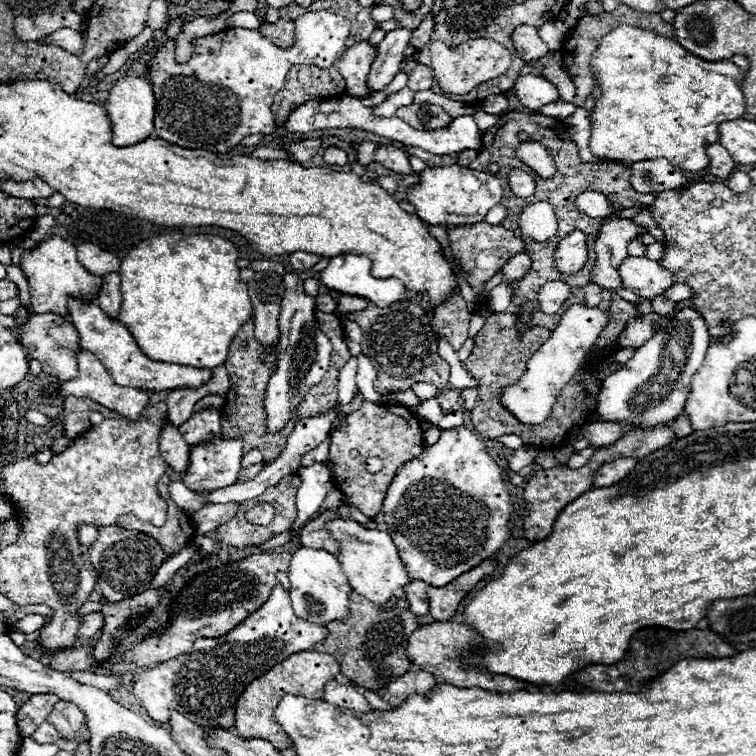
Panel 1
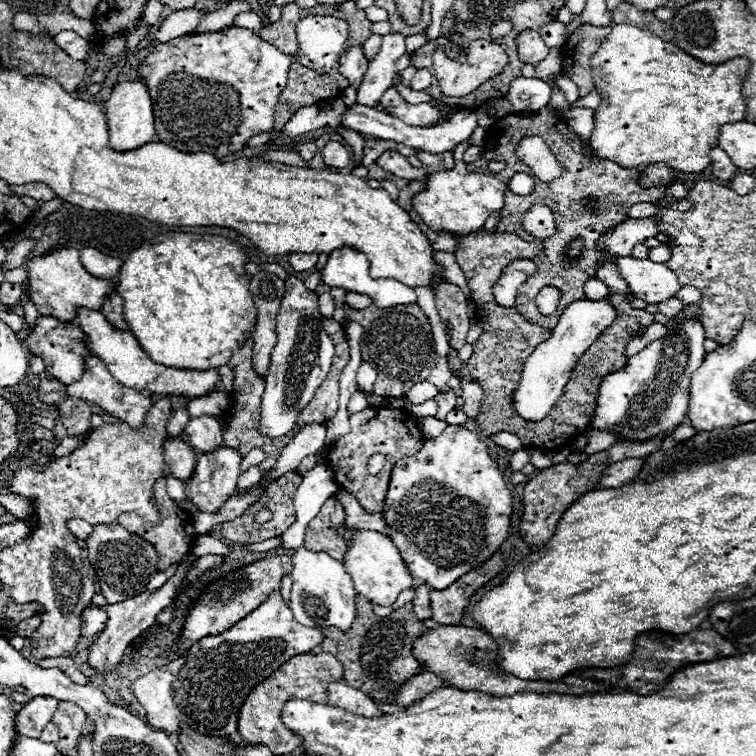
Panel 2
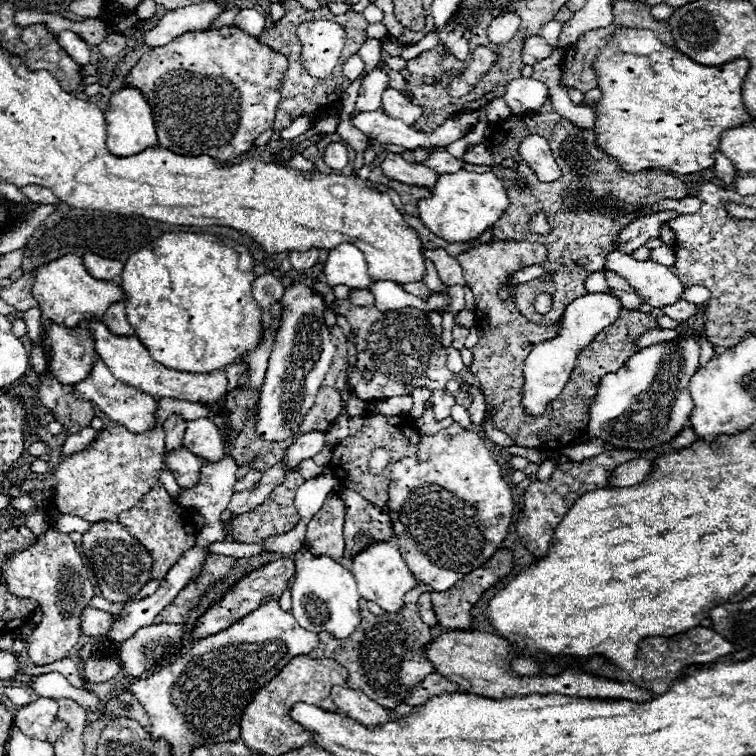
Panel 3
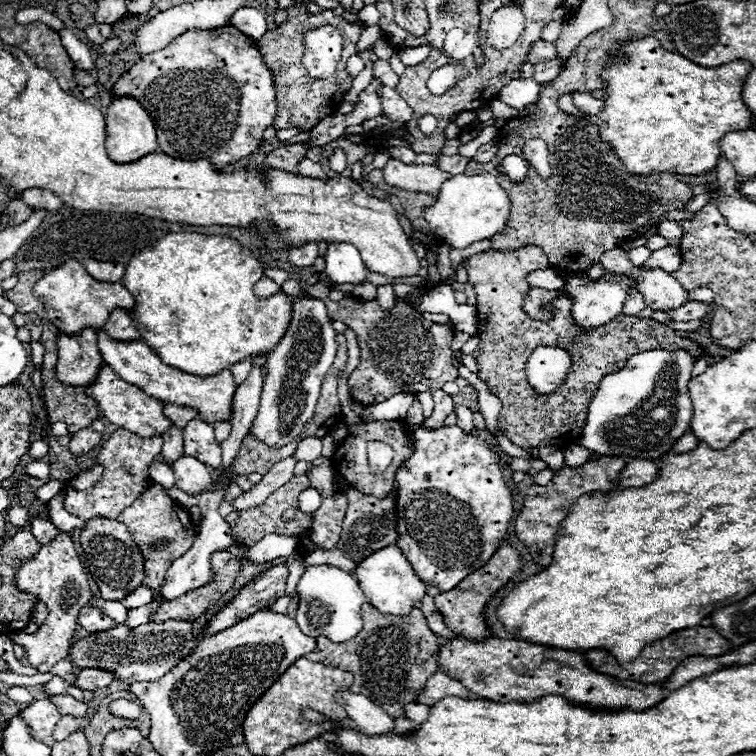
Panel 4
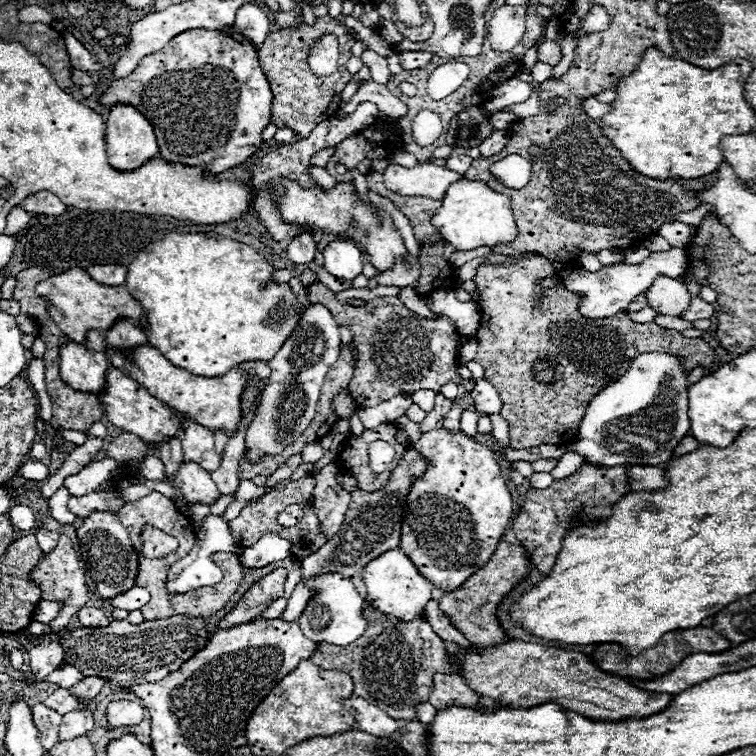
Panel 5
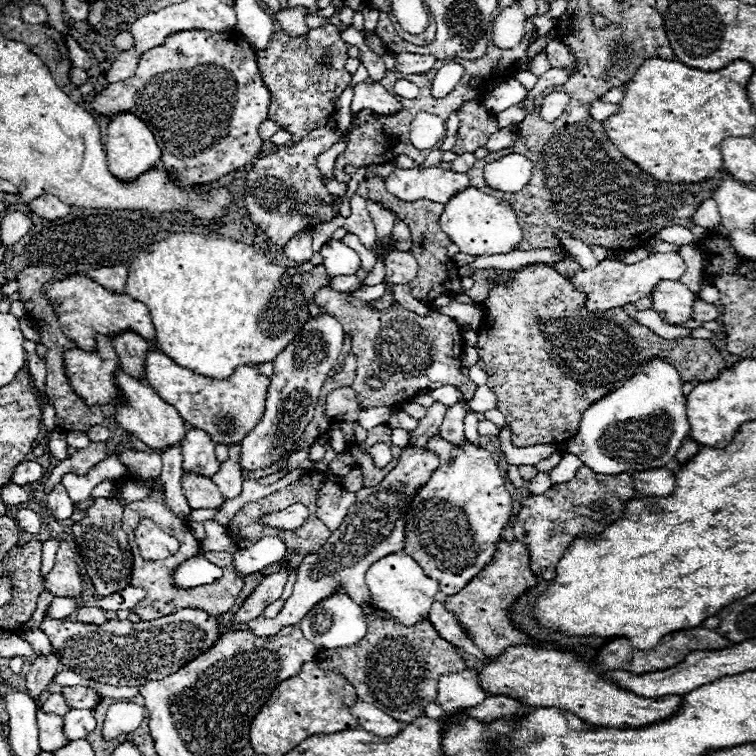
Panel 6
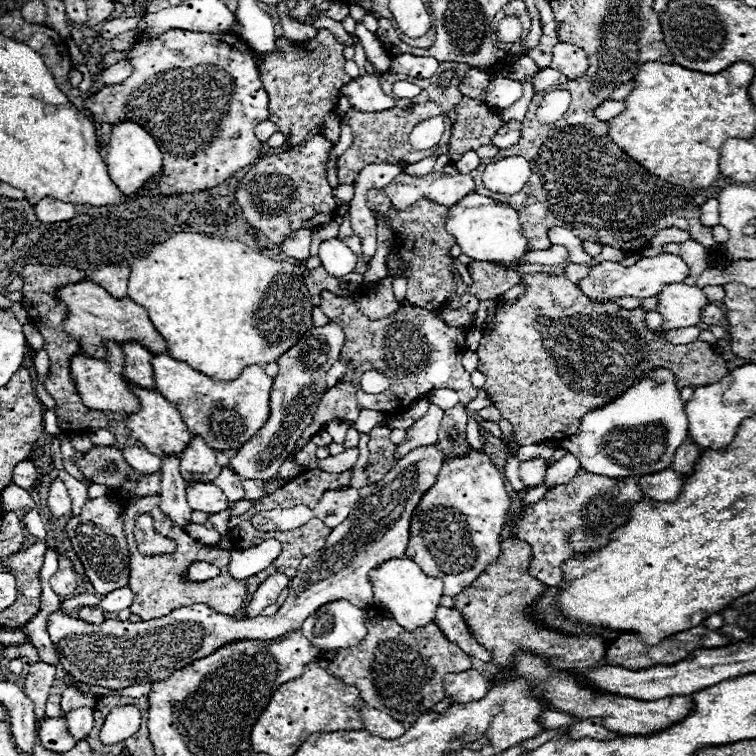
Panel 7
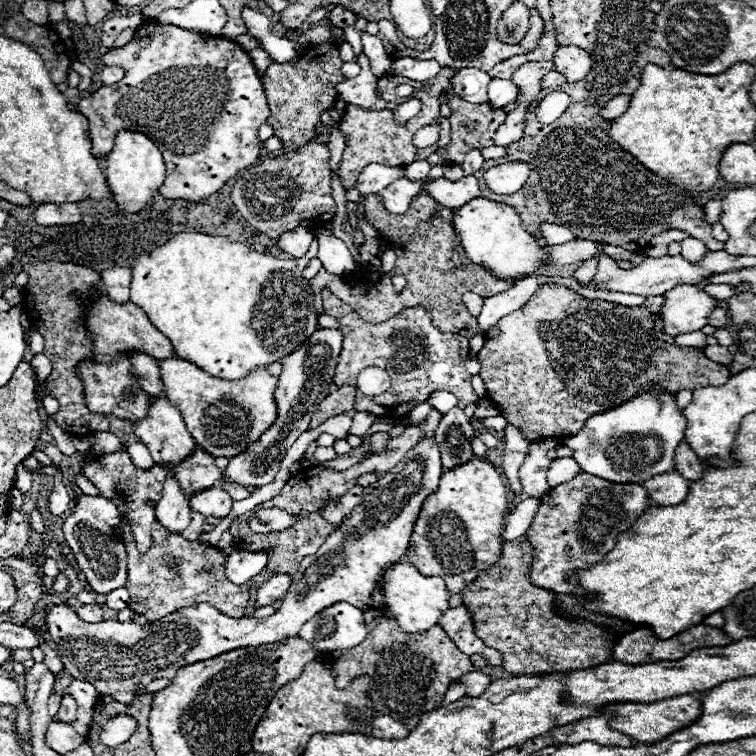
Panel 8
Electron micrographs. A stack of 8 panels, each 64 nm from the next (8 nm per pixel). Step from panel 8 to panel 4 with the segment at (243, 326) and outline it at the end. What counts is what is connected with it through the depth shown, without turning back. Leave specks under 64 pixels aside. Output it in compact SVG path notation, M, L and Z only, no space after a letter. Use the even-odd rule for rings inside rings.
M172 232L130 258L122 284L136 300L130 316L134 318L142 340L158 354L158 358L182 372L214 376L244 358L270 354L288 328L292 298L278 292L268 300L258 300L252 286L262 276L262 264L246 246L232 238Z

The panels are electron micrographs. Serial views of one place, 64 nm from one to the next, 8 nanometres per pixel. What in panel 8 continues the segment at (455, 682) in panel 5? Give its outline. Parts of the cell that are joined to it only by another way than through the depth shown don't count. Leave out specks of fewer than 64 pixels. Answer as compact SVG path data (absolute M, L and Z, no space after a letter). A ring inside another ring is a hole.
M474 670L474 672L468 672L466 676L460 676L454 682L460 682L460 684L466 686L466 696L478 698L478 696L482 696L486 692L486 688L490 684L490 678L486 674L482 674L482 672Z

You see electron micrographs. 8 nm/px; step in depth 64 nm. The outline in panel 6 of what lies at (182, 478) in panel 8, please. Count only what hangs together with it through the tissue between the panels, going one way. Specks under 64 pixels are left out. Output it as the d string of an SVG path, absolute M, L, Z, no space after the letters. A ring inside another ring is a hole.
M190 428L186 432L186 438L182 440L182 456L184 456L182 468L194 470L202 476L212 476L220 468L220 462L214 454L212 438L198 428Z

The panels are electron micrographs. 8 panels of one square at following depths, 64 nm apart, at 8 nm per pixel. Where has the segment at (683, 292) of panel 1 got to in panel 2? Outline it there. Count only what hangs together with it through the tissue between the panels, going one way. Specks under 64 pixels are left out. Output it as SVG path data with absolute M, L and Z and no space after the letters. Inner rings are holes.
M682 286L682 288L676 292L676 298L682 300L684 304L696 304L696 302L702 298L702 294L700 294L700 290L694 288L694 286Z

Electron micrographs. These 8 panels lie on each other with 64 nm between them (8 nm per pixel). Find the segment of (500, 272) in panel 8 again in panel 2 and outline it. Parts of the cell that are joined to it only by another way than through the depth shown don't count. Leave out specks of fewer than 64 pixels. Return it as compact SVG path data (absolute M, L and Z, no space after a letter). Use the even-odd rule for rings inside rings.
M456 152L456 166L450 170L430 172L424 192L418 192L412 198L412 206L420 214L422 222L436 232L446 230L450 234L470 234L482 228L494 210L504 208L504 192L506 184L502 184L498 178L468 172L466 164L462 162L462 154Z

